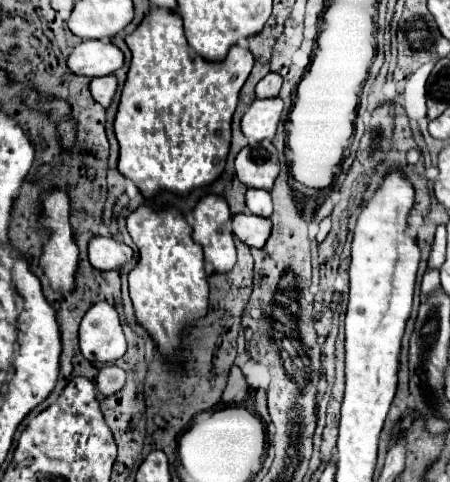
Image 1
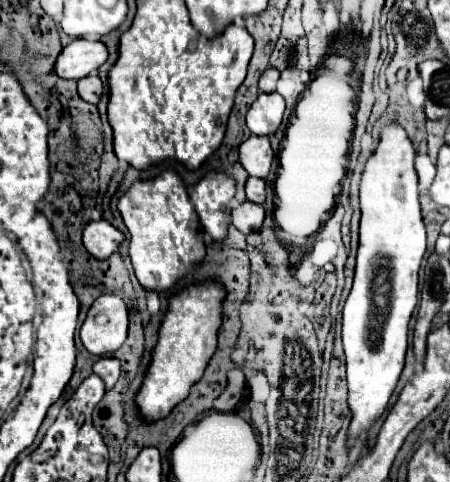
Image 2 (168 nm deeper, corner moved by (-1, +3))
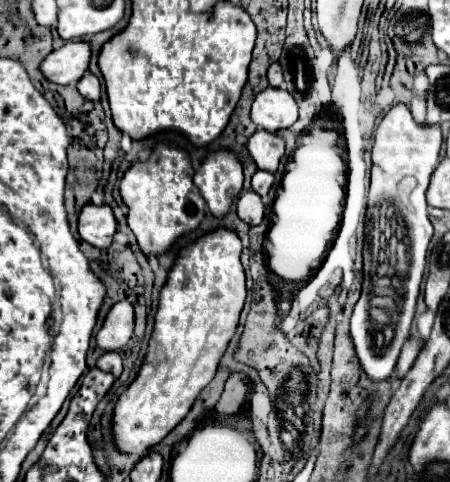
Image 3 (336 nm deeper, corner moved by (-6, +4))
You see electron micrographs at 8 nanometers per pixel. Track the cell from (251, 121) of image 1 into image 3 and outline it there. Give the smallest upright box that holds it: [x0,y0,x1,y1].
[252,86,298,132]

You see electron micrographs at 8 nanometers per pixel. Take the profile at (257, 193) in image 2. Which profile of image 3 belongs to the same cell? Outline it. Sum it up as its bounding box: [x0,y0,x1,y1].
[252,170,274,196]

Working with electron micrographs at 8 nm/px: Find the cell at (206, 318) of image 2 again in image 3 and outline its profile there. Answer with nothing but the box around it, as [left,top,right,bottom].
[112,228,246,454]

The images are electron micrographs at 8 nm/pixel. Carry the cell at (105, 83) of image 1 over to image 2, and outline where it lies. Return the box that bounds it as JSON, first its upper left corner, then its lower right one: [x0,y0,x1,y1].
[77,75,103,105]

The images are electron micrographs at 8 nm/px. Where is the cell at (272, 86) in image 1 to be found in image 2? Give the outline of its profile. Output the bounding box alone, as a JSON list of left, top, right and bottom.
[259,67,279,93]

